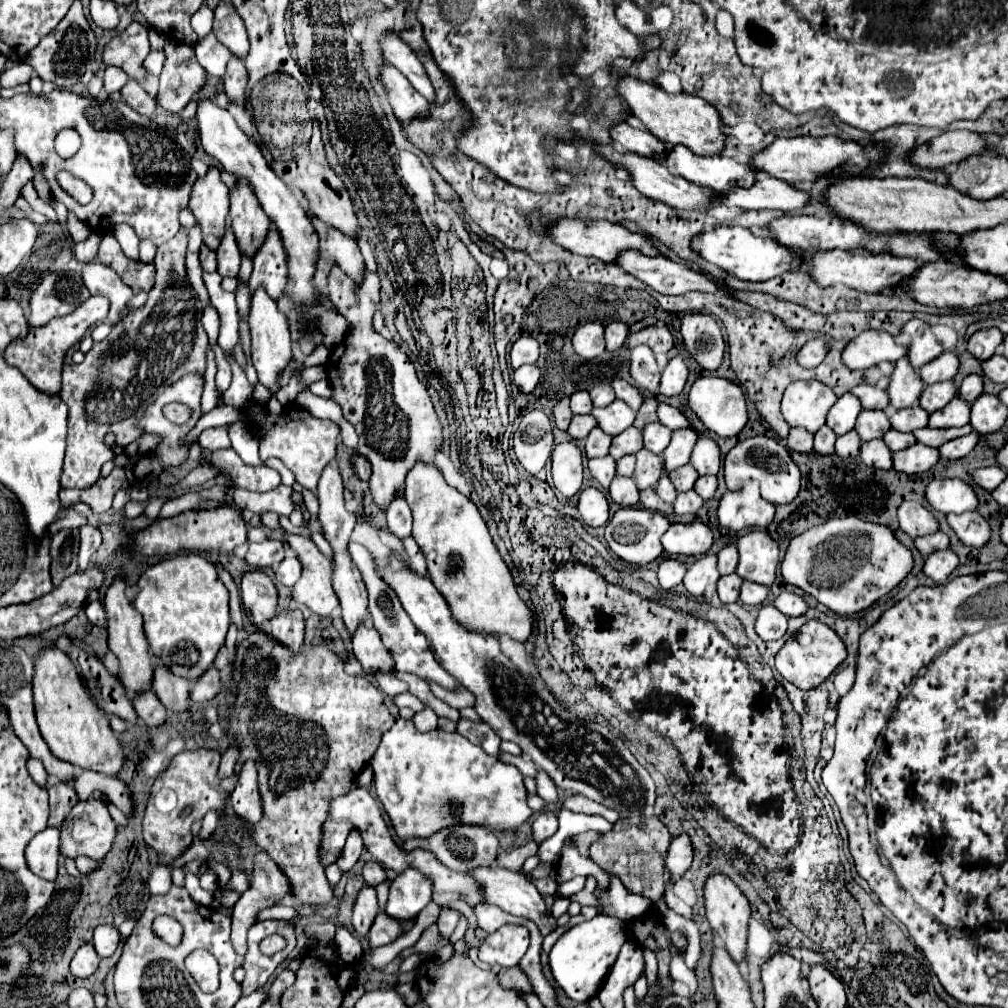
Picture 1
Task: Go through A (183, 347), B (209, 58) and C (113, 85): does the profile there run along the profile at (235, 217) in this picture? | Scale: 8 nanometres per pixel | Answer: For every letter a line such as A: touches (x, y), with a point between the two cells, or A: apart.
A: apart
B: apart
C: apart

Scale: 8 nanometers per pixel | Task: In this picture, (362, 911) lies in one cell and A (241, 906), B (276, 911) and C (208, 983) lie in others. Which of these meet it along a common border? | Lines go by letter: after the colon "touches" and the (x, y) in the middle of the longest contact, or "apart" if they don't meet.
A: apart
B: apart
C: apart

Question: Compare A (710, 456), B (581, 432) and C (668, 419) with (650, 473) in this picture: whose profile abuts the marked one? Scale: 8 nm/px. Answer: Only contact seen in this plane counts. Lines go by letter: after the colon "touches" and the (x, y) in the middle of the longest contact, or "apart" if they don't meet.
A: apart
B: apart
C: apart

